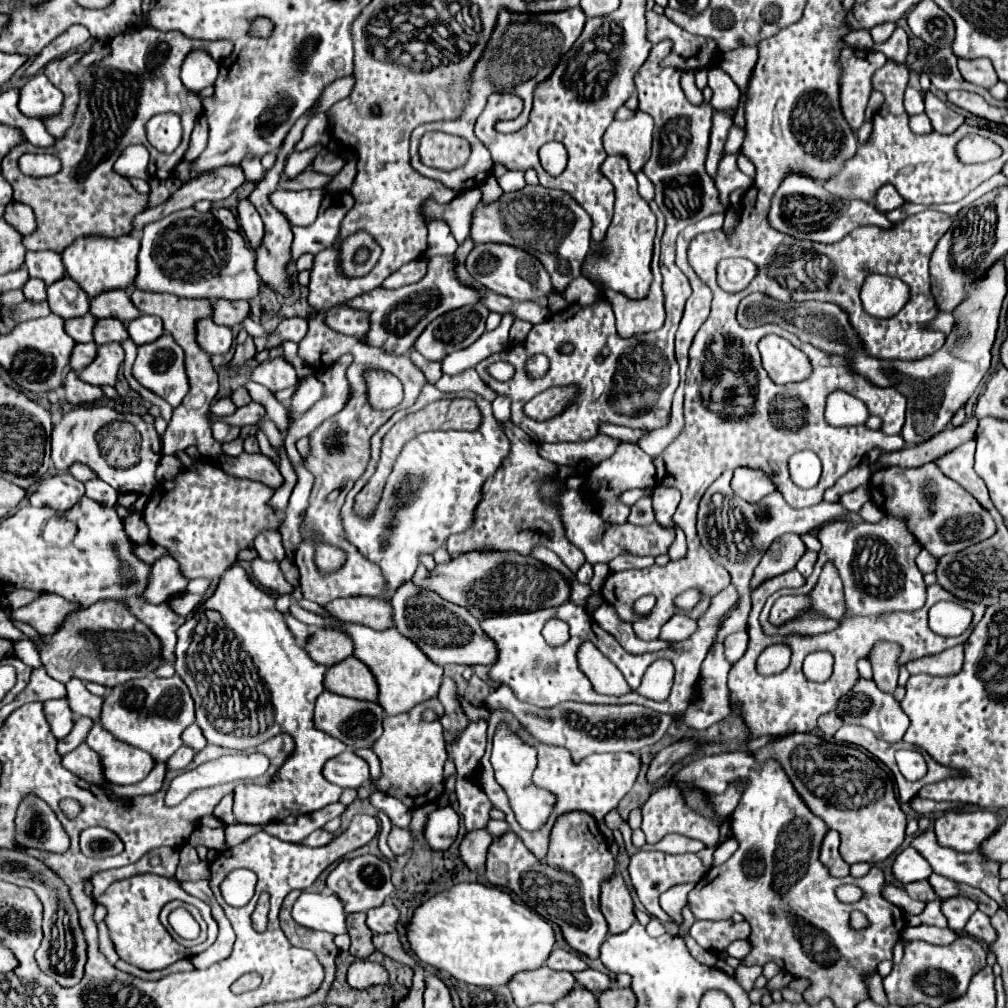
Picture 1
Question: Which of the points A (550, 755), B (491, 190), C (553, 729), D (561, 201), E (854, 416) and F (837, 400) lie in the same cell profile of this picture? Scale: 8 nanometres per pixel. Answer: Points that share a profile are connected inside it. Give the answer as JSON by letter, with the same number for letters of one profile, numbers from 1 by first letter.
{"A":1,"B":2,"C":3,"D":4,"E":5,"F":5}

